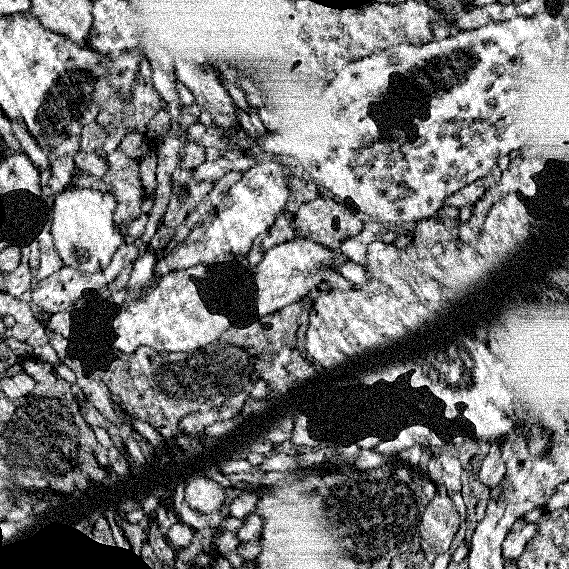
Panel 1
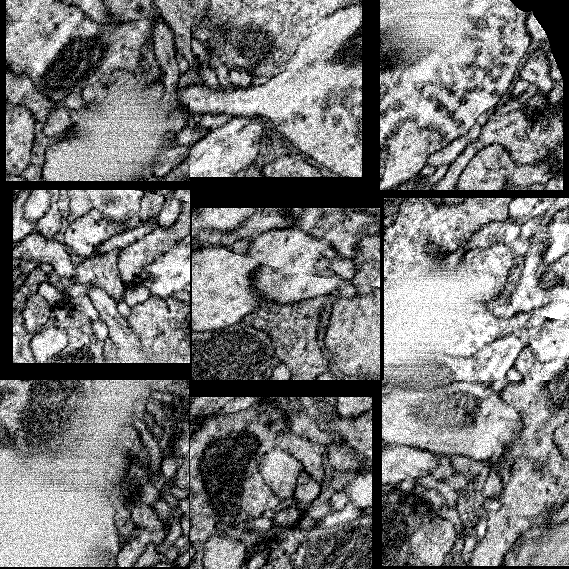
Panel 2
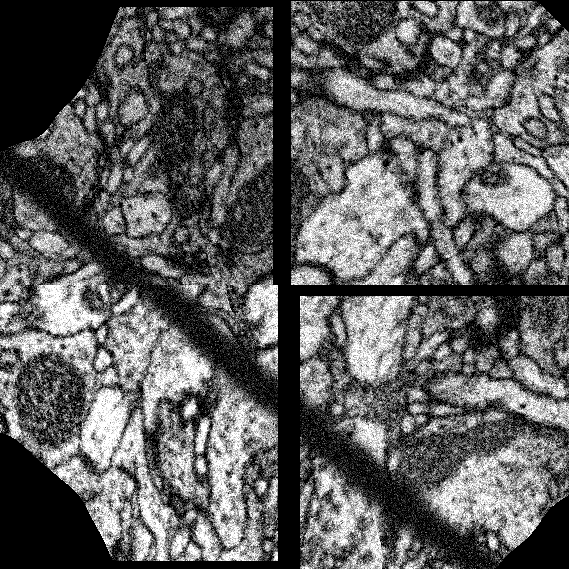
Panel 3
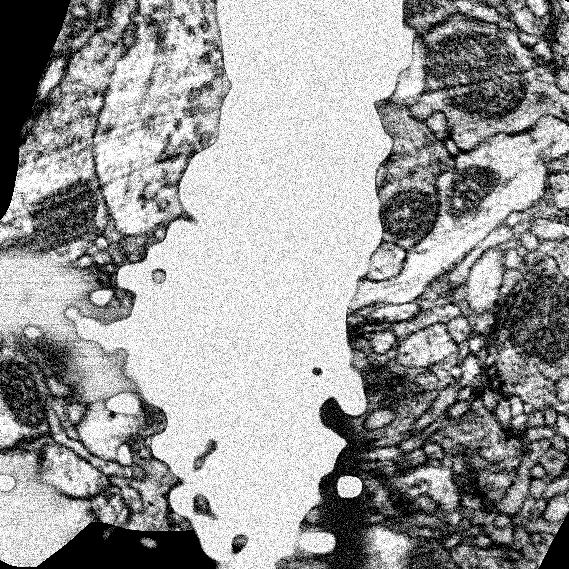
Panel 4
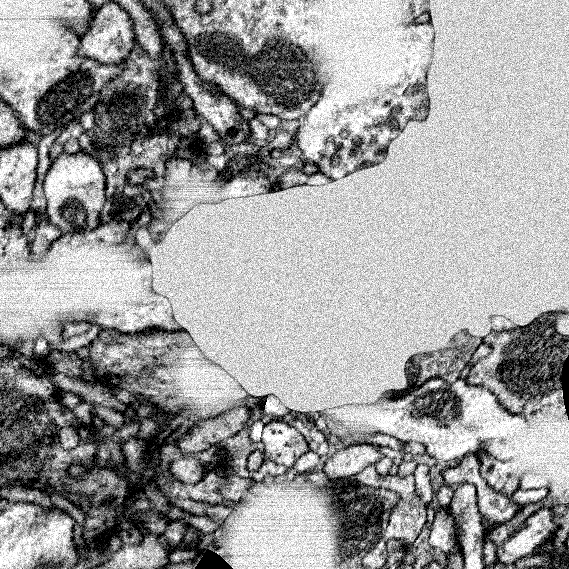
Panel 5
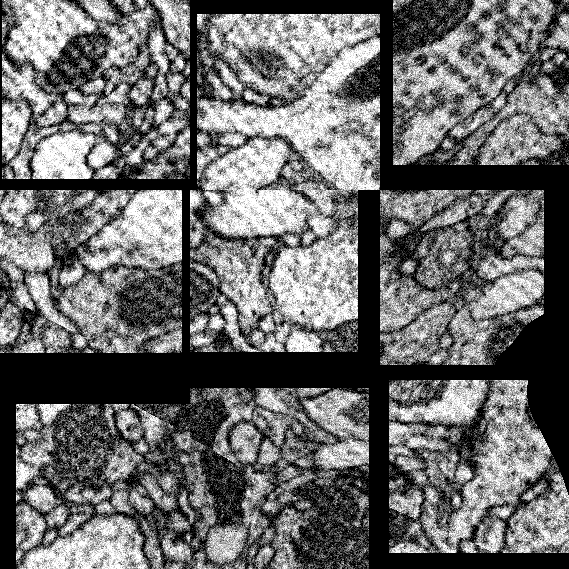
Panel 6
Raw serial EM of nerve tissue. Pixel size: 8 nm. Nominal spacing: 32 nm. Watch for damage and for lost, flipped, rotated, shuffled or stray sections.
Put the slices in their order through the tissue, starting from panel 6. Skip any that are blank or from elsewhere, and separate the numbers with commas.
6, 2, 1, 3, 4, 5

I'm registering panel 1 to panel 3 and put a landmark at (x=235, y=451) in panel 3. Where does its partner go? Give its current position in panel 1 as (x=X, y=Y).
(x=475, y=263)

